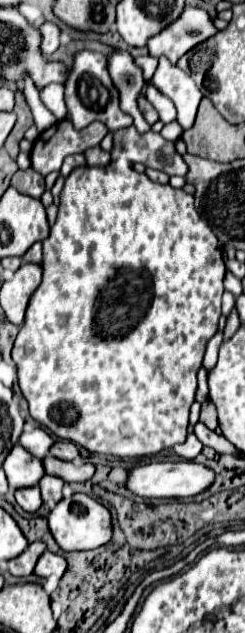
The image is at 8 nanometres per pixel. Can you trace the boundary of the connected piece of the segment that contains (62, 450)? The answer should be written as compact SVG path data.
M57 440L51 450L49 450L51 456L59 458L59 460L77 460L79 458L79 448L73 444L73 442L67 442L67 440Z

